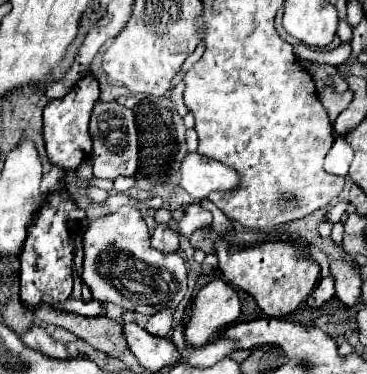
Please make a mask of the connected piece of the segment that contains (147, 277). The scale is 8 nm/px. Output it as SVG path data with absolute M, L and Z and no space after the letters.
M127 205L119 207L113 215L95 219L89 223L89 229L83 237L83 249L85 249L85 259L83 259L83 281L89 285L93 297L99 301L107 303L117 303L123 305L131 311L143 313L143 315L155 315L163 309L175 311L179 303L187 295L187 267L185 259L181 253L171 253L163 255L161 251L155 251L149 243L151 235L147 231L145 219L139 211L137 205Z

